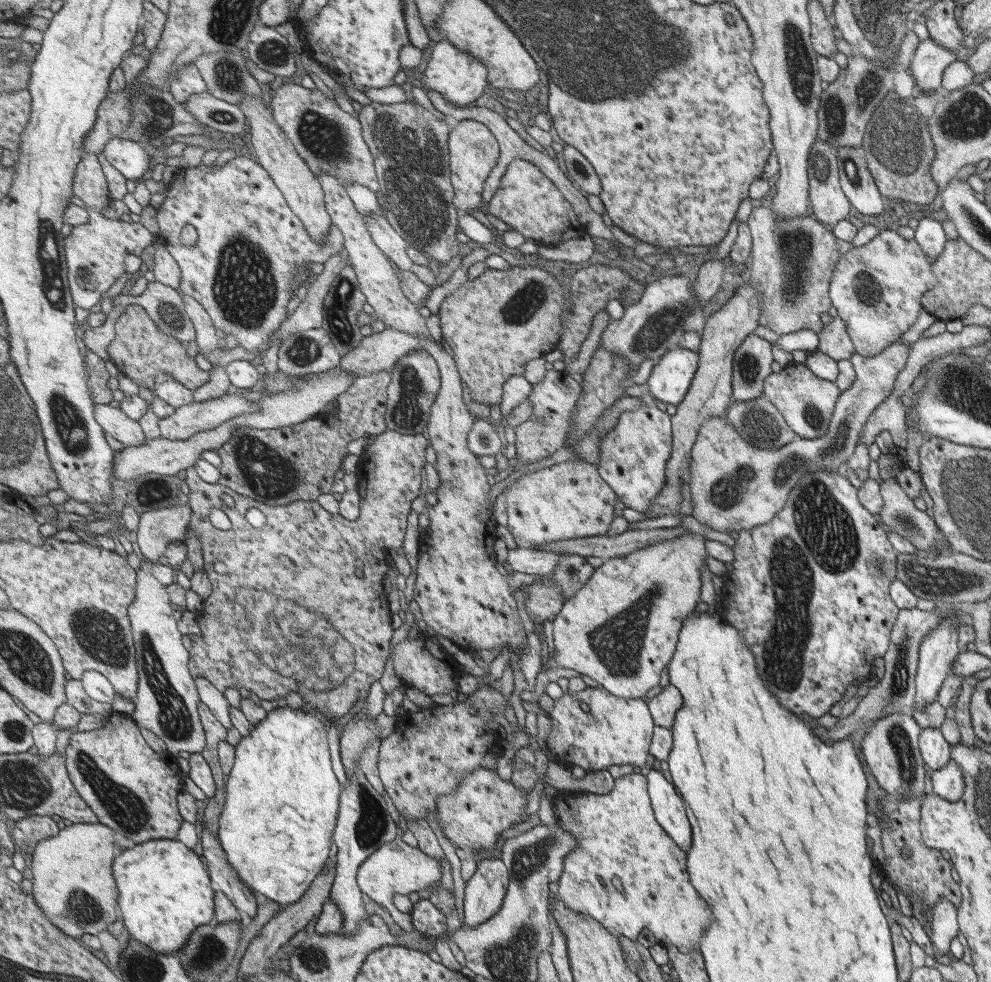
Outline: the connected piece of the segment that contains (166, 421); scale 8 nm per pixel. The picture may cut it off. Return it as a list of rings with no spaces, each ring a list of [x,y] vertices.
[[[241,393],[205,402],[193,401],[179,407],[175,414],[161,419],[161,434],[169,440],[187,440],[197,432],[215,429],[227,420],[253,411],[261,411],[261,408]]]

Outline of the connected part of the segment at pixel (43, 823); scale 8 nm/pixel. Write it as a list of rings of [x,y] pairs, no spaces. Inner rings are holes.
[[[29,815],[15,822],[11,830],[16,850],[32,854],[39,842],[58,836],[59,824],[47,815]]]

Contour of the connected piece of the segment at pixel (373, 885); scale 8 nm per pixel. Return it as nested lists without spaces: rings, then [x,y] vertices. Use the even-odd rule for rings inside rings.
[[[400,834],[393,840],[381,844],[369,857],[363,859],[363,863],[357,867],[357,886],[359,890],[366,894],[373,902],[385,907],[390,914],[390,918],[400,927],[400,929],[411,932],[414,930],[411,924],[409,913],[403,914],[393,906],[391,897],[395,894],[408,895],[410,892],[423,890],[429,885],[438,884],[441,878],[441,864],[439,860],[426,855],[421,849],[411,847],[401,841]]]

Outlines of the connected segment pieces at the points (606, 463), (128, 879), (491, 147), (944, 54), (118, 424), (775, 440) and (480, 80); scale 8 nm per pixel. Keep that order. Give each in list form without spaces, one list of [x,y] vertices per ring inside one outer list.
[[[649,394],[639,395],[641,403],[637,409],[621,412],[613,428],[602,437],[599,444],[599,460],[596,465],[599,477],[612,488],[619,501],[627,508],[644,512],[649,508],[653,498],[659,494],[665,484],[665,463],[671,454],[671,424],[670,416],[659,410]]]
[[[159,839],[123,849],[113,863],[117,886],[121,890],[121,919],[135,940],[151,946],[155,952],[171,954],[181,950],[195,928],[214,923],[215,893],[211,878],[188,845],[177,839]]]
[[[473,120],[453,122],[453,131],[449,132],[449,168],[452,177],[453,190],[456,192],[453,205],[461,214],[471,209],[481,207],[481,191],[485,188],[485,179],[493,172],[497,159],[500,158],[500,146],[493,132],[489,132],[486,124]]]
[[[931,37],[919,41],[909,65],[908,73],[913,76],[917,92],[935,96],[940,88],[943,70],[956,60],[956,54],[941,45]]]
[[[97,403],[97,422],[109,436],[127,446],[147,443],[147,436],[138,420],[129,418],[117,404]]]
[[[763,395],[748,401],[731,402],[724,417],[741,439],[757,448],[778,449],[796,435]]]
[[[434,39],[432,42],[431,55],[427,60],[427,66],[423,70],[420,78],[413,78],[413,87],[419,87],[425,92],[435,92],[439,94],[448,104],[454,106],[469,106],[473,102],[483,86],[485,86],[485,66],[480,59],[469,54],[463,54],[463,50],[455,50],[451,42],[445,39]]]

